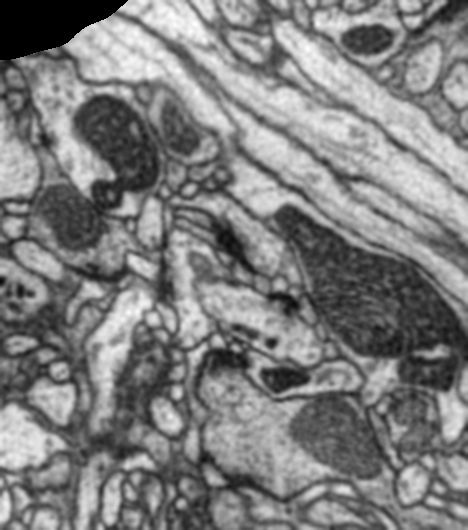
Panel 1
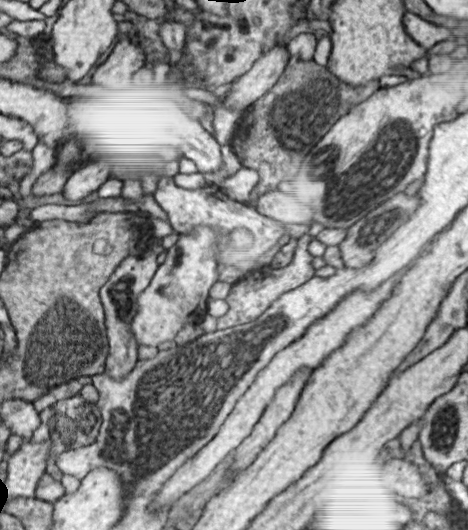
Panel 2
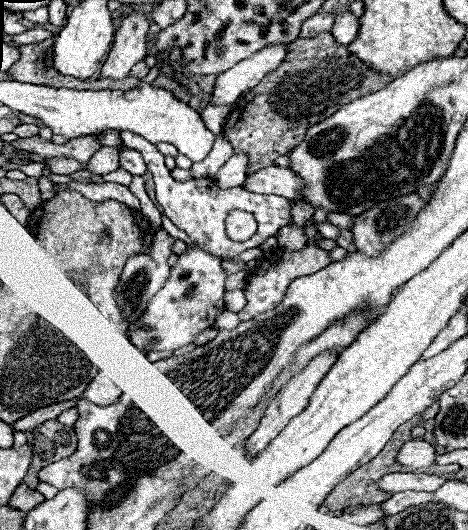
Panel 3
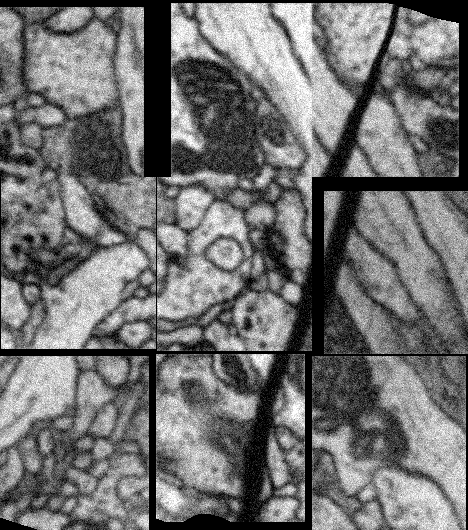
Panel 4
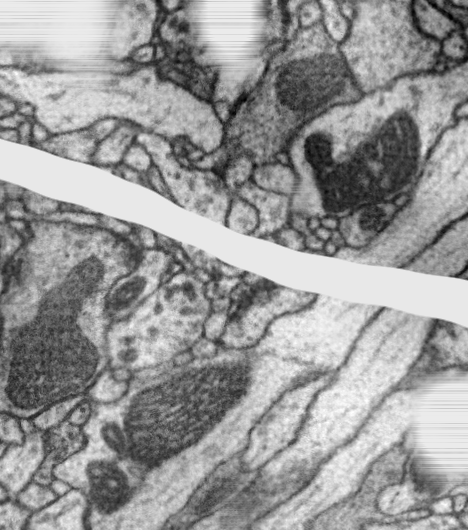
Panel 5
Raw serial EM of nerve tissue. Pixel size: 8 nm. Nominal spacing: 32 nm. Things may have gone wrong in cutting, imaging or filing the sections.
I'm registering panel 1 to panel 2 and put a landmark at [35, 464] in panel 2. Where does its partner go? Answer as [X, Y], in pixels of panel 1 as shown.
[455, 463]

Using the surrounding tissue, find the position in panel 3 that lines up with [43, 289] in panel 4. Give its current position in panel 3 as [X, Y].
[146, 78]

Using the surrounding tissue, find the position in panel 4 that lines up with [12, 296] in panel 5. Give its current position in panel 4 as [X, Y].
[192, 471]

